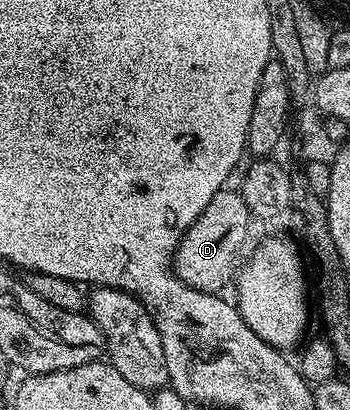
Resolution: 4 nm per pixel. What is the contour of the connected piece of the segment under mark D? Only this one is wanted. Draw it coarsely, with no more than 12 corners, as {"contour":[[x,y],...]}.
{"contour":[[224,188],[184,232],[179,280],[221,295],[231,285],[252,215]]}

